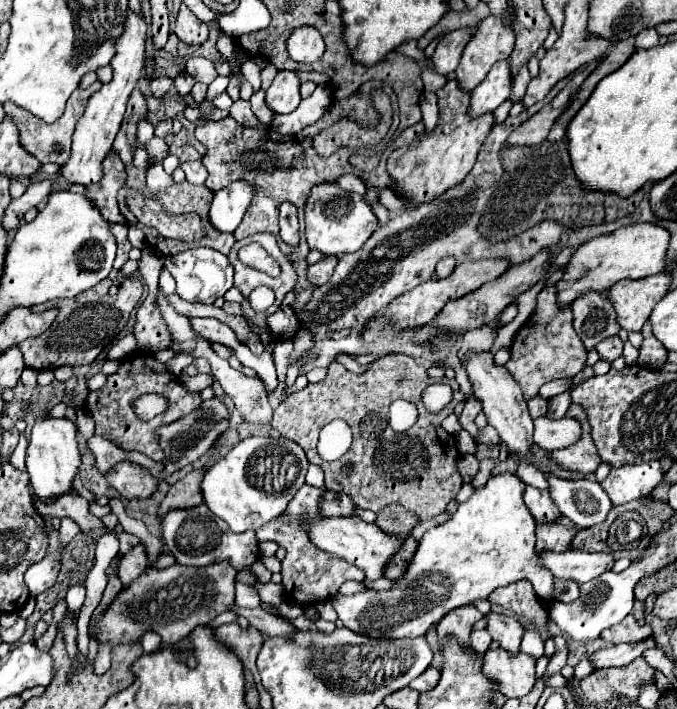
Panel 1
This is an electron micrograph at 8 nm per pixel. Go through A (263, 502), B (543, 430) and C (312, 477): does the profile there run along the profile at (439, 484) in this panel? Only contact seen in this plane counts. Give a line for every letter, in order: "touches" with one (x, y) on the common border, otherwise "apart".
A: touches (298, 444)
B: apart
C: touches (322, 470)

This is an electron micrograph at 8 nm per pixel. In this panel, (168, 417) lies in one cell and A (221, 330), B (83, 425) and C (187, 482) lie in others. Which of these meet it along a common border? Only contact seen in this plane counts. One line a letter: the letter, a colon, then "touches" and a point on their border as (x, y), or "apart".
A: apart
B: touches (93, 419)
C: apart

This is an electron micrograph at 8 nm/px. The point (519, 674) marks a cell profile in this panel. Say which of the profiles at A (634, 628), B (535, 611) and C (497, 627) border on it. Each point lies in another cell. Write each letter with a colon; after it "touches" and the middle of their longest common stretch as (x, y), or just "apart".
A: apart
B: apart
C: touches (509, 651)

